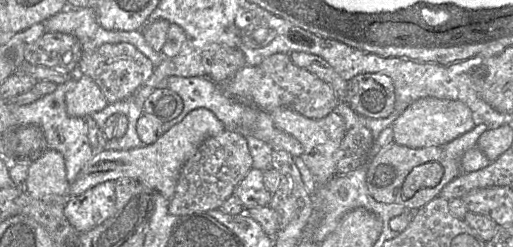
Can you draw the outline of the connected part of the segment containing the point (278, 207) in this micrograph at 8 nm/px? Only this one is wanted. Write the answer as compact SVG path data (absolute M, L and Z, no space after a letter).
M273 151L272 167L280 174L280 185L268 206L278 215L279 231L288 225L297 225L304 231L313 215L313 196L307 192L291 154Z

